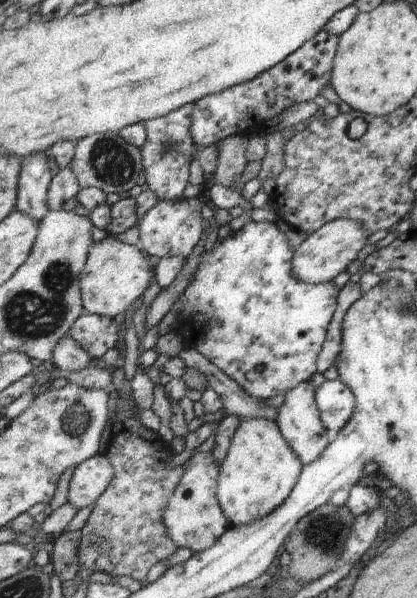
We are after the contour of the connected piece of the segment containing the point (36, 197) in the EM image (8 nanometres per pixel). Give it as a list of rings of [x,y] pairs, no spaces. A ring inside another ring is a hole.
[[[35,153],[22,159],[17,211],[31,215],[39,222],[50,213],[48,194],[56,169],[46,153]]]

